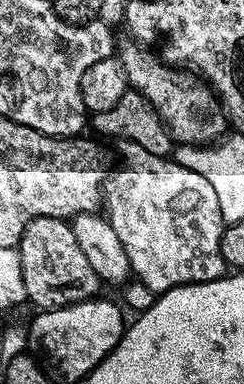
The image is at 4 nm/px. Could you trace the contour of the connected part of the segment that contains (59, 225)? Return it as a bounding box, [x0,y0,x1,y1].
[19,217,103,310]

